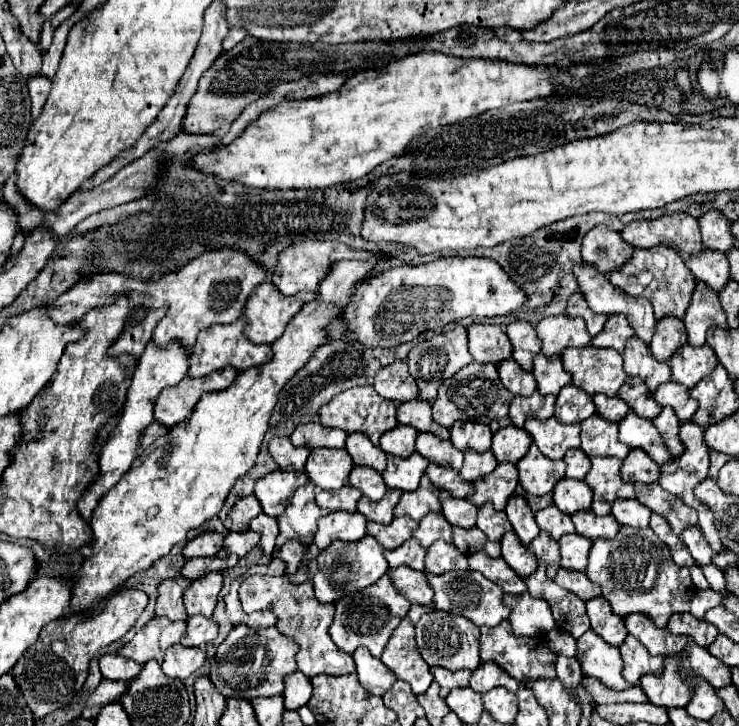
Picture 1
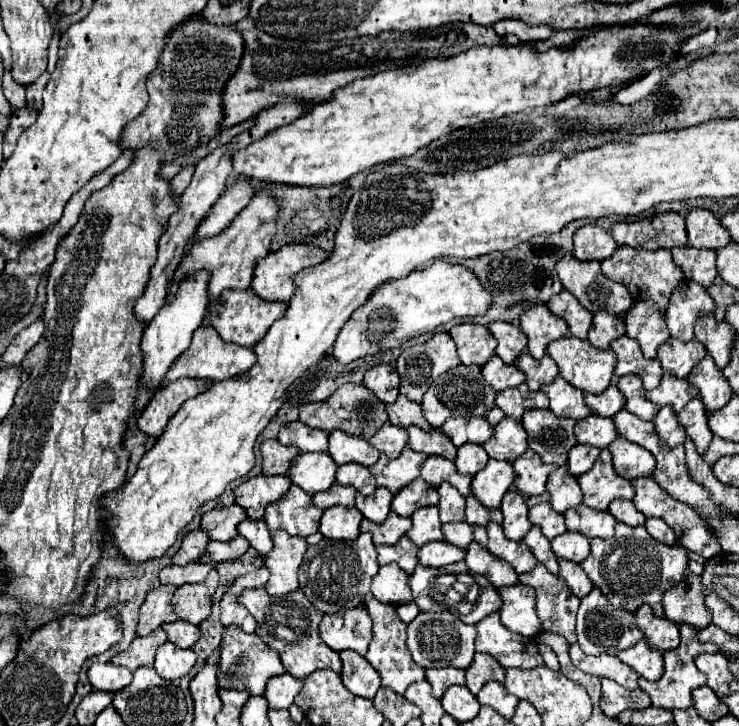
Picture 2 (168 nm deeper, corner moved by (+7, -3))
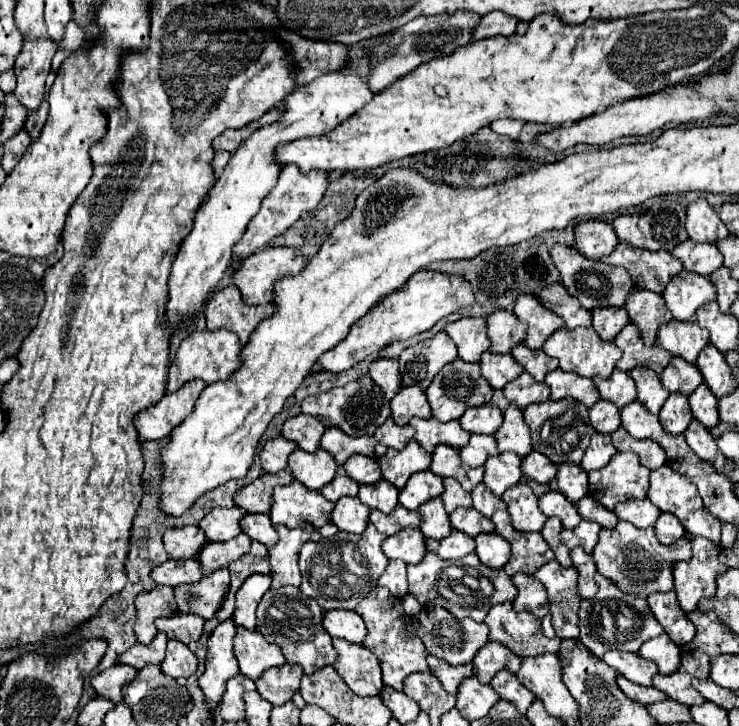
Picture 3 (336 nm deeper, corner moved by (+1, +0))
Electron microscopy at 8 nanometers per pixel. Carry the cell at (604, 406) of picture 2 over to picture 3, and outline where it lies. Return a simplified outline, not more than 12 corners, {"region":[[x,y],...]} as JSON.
{"region":[[624,371],[594,377],[602,399],[624,407],[636,401],[634,379]]}

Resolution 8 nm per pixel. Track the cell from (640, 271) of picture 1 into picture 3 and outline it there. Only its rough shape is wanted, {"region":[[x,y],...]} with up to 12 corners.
{"region":[[618,243],[602,259],[636,287],[662,293],[684,267],[668,251]]}

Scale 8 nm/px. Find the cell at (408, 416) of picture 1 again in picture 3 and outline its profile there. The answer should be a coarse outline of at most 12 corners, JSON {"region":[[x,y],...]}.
{"region":[[402,387],[390,401],[392,419],[406,425],[412,417],[430,419],[420,387]]}

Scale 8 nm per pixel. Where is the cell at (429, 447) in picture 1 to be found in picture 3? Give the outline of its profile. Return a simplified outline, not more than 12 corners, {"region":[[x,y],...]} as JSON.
{"region":[[410,419],[414,439],[426,451],[436,445],[466,447],[470,433],[458,421]]}

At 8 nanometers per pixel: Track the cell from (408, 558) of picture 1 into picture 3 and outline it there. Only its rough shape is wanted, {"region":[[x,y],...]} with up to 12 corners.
{"region":[[406,527],[386,537],[388,559],[418,565],[426,555],[424,535]]}

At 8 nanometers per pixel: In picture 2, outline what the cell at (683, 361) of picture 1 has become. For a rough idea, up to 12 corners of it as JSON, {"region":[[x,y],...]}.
{"region":[[668,338],[658,350],[664,372],[686,378],[704,356],[698,340]]}

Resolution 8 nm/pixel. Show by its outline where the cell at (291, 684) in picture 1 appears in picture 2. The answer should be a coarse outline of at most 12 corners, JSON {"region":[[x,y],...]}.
{"region":[[286,674],[266,682],[268,708],[288,708],[302,680]]}

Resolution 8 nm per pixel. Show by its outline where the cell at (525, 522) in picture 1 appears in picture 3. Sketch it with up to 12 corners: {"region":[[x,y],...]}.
{"region":[[526,483],[506,489],[516,531],[540,531],[548,519],[538,509],[538,497]]}

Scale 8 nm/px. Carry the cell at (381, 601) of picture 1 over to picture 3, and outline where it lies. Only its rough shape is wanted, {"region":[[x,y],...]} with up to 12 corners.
{"region":[[356,611],[326,613],[330,637],[362,645],[368,635]]}

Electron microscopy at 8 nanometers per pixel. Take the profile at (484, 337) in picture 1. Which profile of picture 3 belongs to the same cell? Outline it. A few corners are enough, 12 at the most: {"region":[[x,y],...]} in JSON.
{"region":[[482,317],[448,323],[446,333],[464,361],[490,351]]}

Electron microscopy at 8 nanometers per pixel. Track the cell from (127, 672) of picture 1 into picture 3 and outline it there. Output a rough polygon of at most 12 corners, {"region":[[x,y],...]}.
{"region":[[130,665],[94,675],[92,687],[100,697],[118,703],[122,687],[138,671]]}

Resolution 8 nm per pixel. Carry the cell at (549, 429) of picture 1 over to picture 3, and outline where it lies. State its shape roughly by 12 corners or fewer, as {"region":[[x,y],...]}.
{"region":[[572,399],[524,409],[532,447],[580,463],[594,433]]}

